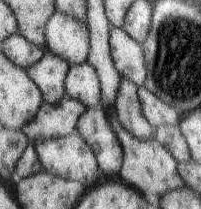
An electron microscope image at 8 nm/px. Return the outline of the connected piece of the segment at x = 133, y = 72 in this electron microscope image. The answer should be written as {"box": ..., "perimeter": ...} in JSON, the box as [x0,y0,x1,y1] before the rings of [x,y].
{"box":[111,26,149,87],"perimeter":[[[117,26],[112,31],[111,43],[113,57],[125,78],[132,79],[140,87],[147,86],[149,69],[144,44]]]}

